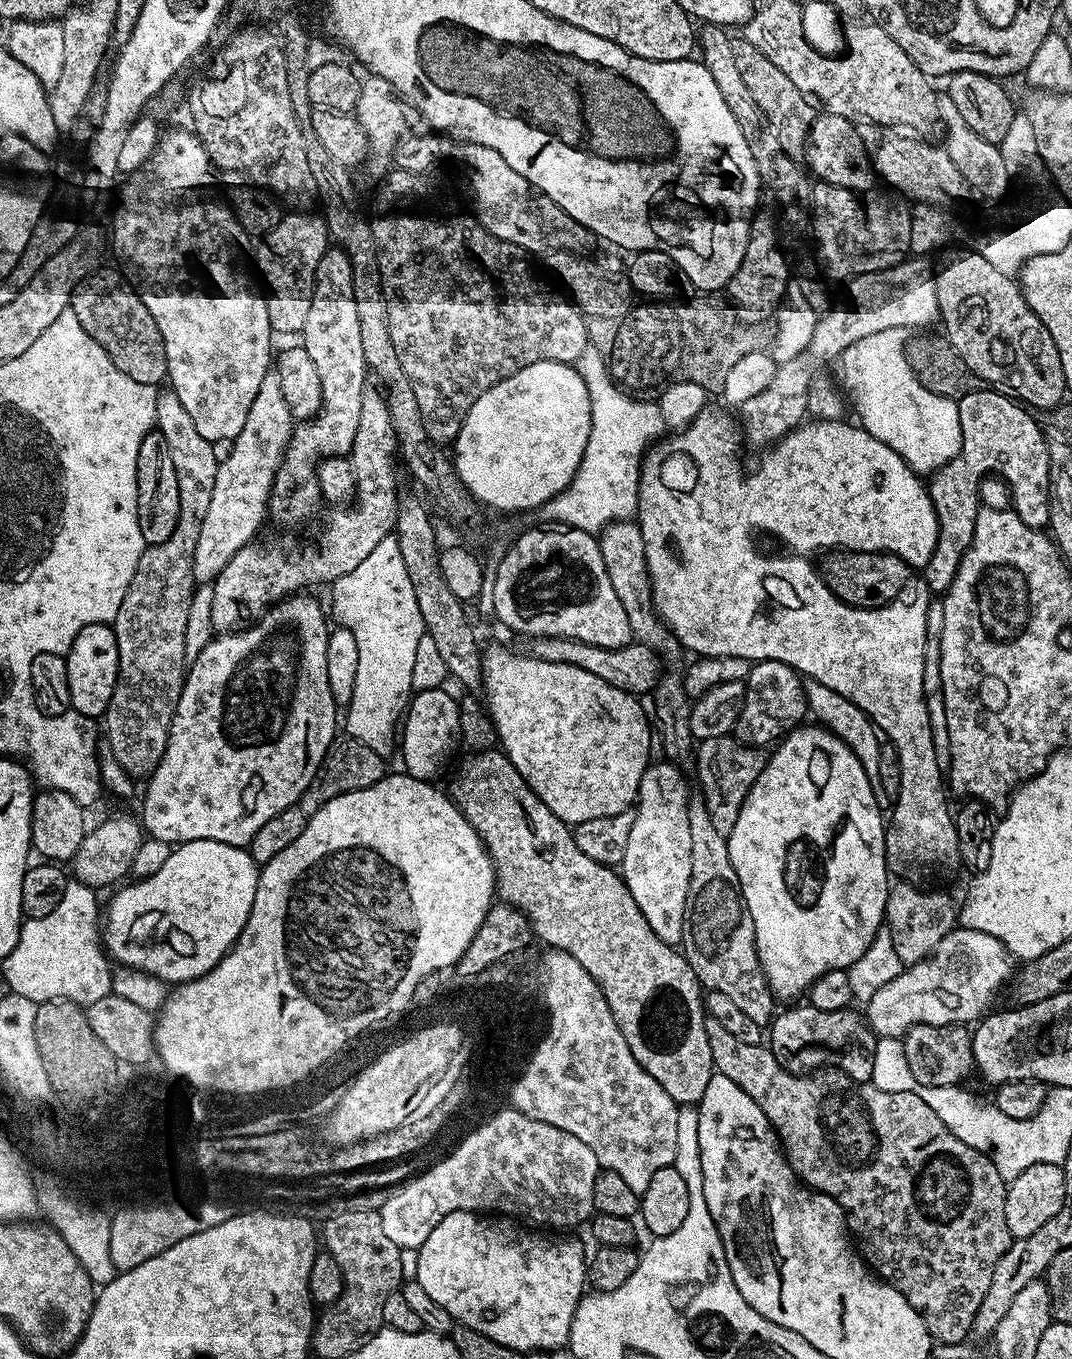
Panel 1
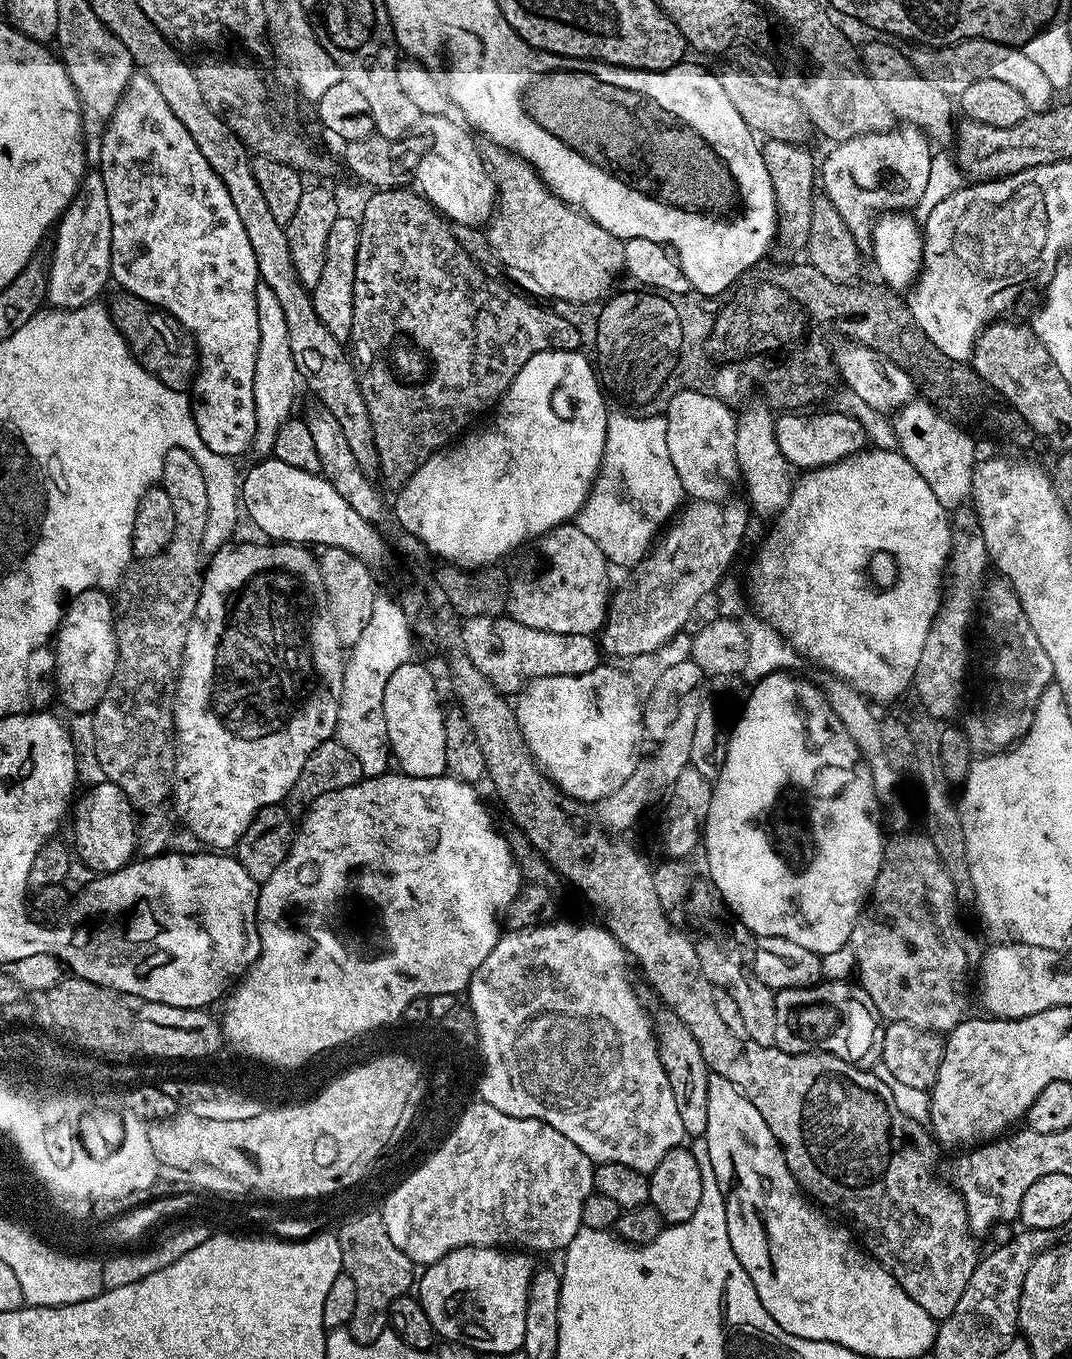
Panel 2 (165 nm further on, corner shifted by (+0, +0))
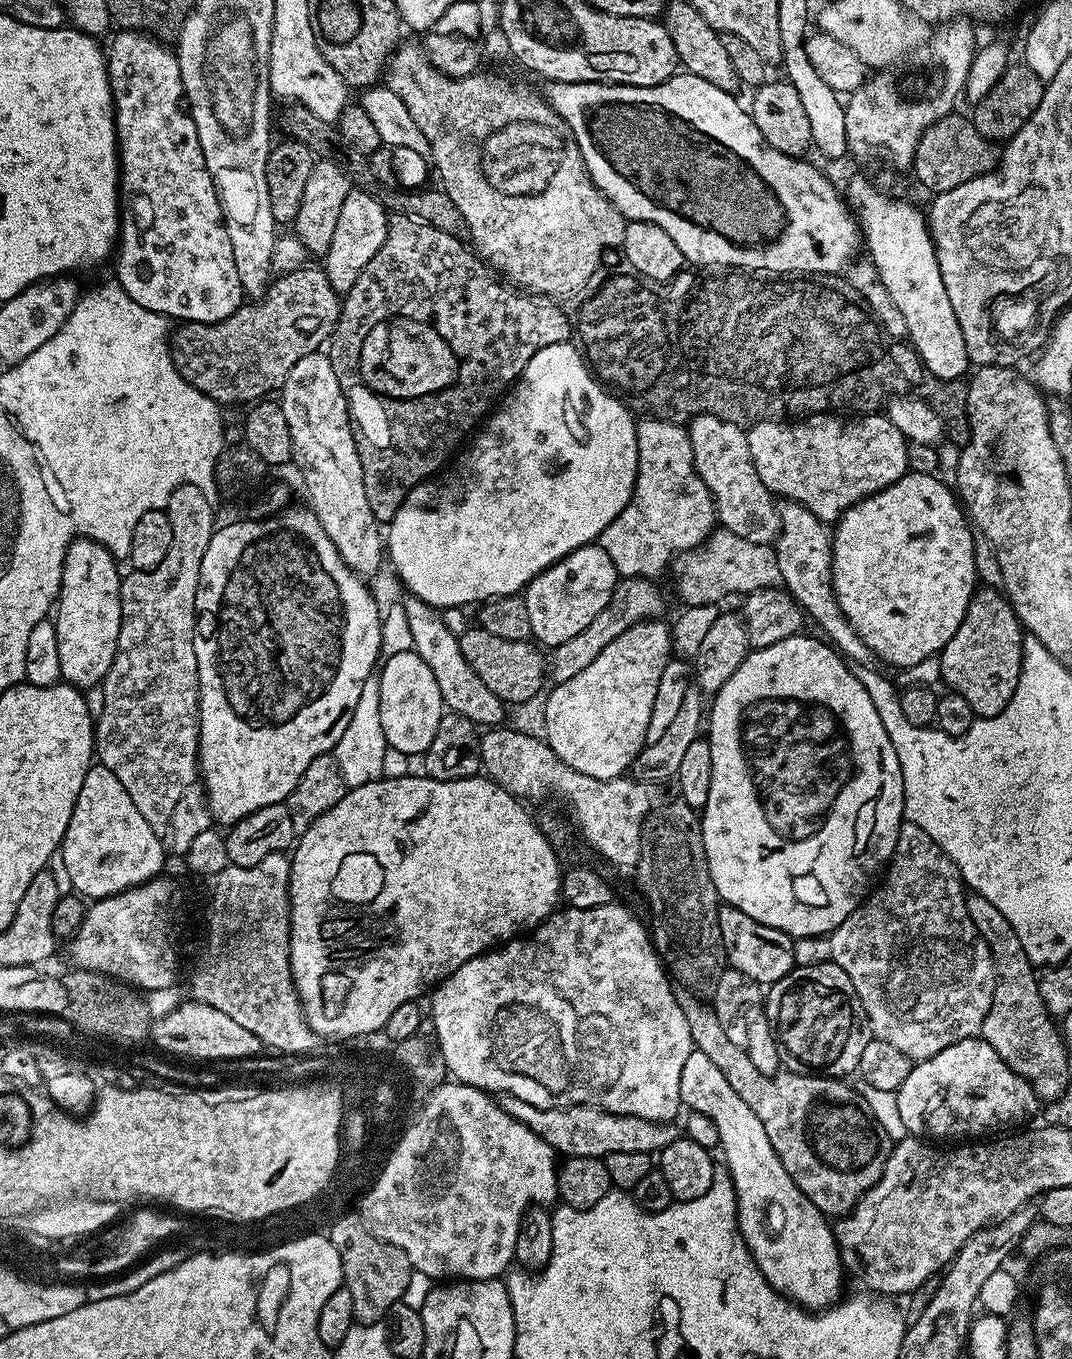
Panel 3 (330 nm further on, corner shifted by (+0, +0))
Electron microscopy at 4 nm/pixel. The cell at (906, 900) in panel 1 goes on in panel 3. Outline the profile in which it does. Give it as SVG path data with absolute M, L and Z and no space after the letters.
M907 822L901 824L896 849L892 851L892 858L888 861L883 876L879 881L880 889L878 889L878 884L875 891L861 903L860 907L849 914L828 936L832 955L831 963L842 966L842 970L846 970L850 982L854 982L854 990L864 1007L866 1024L871 1035L882 1042L890 1042L890 1046L895 1046L897 1050L902 1050L902 1054L906 1054L914 1062L919 1062L938 1054L938 1050L946 1050L946 1046L954 1046L954 1042L962 1042L971 1036L980 1036L982 1022L986 1022L986 1014L990 1010L994 998L996 967L990 946L980 936L966 910L968 896L966 895L966 885L960 878L960 872L953 866L952 859L936 845L934 838L930 838L930 834L926 834L926 830Z

